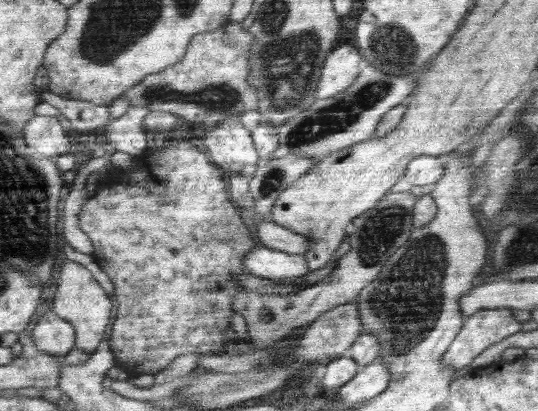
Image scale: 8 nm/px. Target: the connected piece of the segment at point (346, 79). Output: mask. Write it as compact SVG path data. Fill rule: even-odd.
M353 44L337 46L329 54L329 63L325 63L325 79L321 79L317 87L317 97L325 99L335 93L343 93L359 77L359 61L361 55Z

